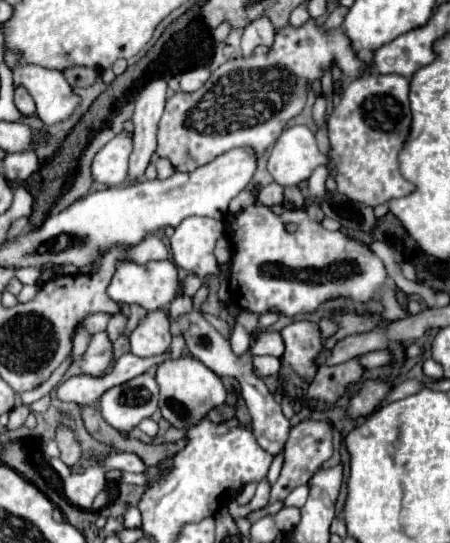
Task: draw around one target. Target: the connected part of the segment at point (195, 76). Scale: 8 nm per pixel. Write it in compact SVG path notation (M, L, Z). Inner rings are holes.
M196 68L180 76L180 90L182 92L196 92L204 86L204 82L210 78L208 68Z

